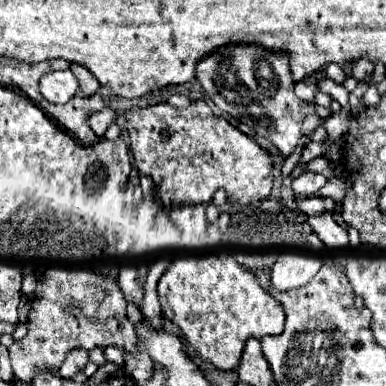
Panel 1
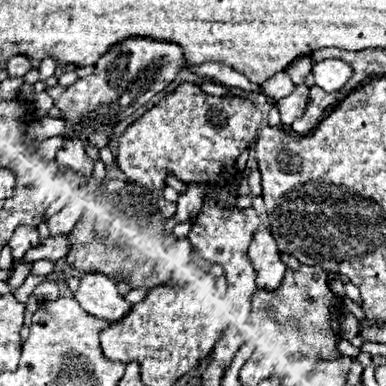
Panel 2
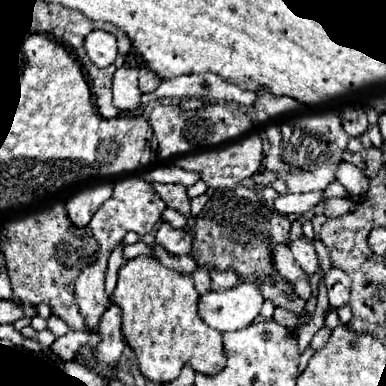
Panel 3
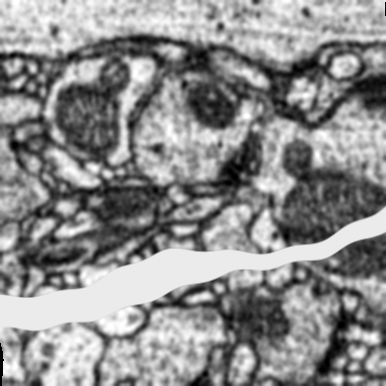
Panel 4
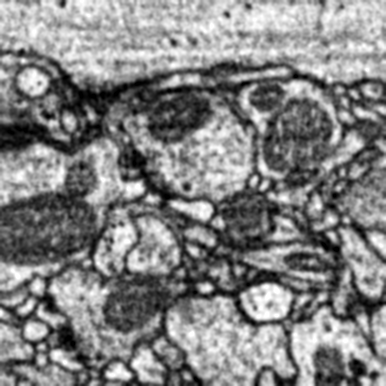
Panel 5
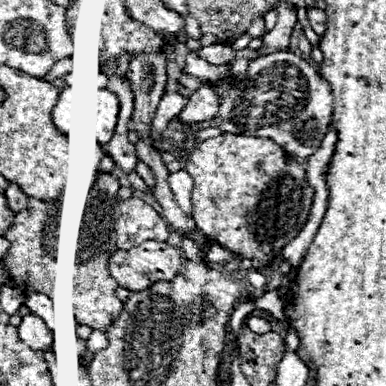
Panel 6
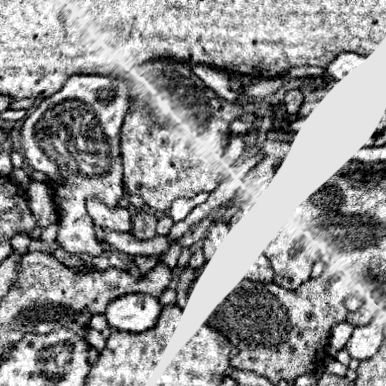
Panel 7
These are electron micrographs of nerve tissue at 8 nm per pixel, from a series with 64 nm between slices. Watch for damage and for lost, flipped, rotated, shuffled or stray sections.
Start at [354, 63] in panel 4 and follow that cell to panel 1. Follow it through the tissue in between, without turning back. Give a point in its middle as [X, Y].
[58, 86]

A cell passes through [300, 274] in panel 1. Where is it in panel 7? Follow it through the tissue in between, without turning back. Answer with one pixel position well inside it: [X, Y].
[134, 313]

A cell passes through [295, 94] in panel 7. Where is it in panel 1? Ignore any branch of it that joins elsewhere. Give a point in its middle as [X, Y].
[98, 121]

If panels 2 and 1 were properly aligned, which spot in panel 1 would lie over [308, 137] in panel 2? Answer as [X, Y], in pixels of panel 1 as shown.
[76, 152]

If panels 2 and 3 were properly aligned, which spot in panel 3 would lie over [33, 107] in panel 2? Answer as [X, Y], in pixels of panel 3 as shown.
[360, 154]

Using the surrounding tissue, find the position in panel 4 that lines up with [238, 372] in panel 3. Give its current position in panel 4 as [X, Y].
[79, 369]

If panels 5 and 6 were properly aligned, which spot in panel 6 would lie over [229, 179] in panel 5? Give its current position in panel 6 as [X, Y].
[214, 158]

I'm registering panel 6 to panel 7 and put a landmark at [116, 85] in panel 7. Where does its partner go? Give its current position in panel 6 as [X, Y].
[315, 140]

